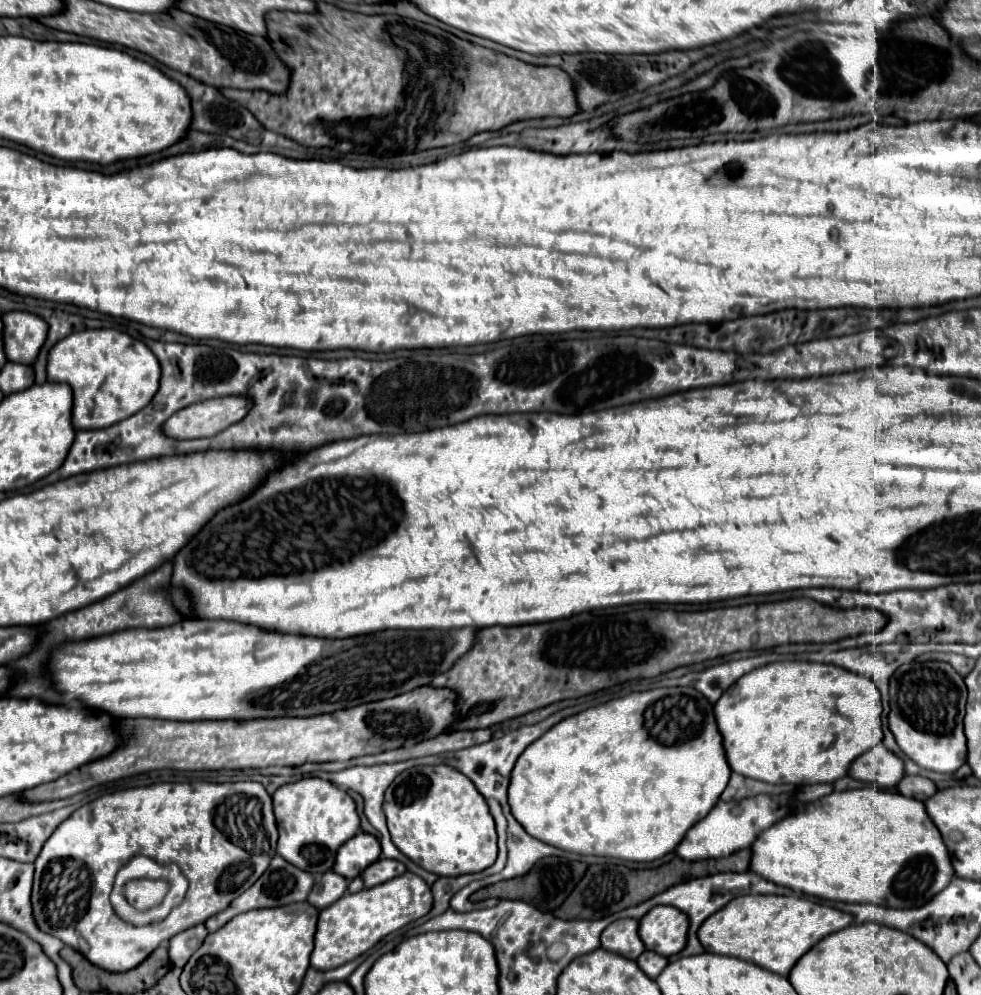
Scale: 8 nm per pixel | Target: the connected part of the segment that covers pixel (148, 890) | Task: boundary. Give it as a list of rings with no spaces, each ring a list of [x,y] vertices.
[[[132,881],[126,889],[128,899],[134,903],[136,909],[148,909],[162,901],[164,895],[156,895],[156,883],[154,881]]]

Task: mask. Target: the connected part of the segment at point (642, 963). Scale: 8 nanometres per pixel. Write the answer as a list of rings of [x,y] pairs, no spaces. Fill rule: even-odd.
[[[644,951],[644,953],[636,959],[636,963],[638,963],[638,967],[640,967],[650,979],[656,979],[656,977],[662,973],[662,969],[668,965],[668,959],[662,957],[662,955],[658,955],[658,953],[654,953],[654,951]]]

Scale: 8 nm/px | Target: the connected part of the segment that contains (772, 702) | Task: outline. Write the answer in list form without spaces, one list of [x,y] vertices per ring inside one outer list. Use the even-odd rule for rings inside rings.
[[[778,661],[746,673],[714,705],[716,723],[724,737],[726,759],[732,771],[766,781],[790,785],[834,783],[844,777],[850,763],[882,741],[880,691],[864,675],[856,675],[826,663]]]

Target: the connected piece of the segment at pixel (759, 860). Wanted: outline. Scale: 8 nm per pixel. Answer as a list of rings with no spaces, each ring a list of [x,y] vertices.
[[[870,785],[864,789],[852,789],[852,791],[834,791],[814,803],[804,805],[804,809],[796,815],[788,815],[786,819],[782,819],[780,823],[772,825],[770,829],[762,831],[758,835],[758,839],[752,845],[752,861],[750,861],[750,869],[756,871],[758,875],[762,875],[768,881],[774,881],[778,885],[790,887],[794,891],[806,893],[806,895],[814,895],[814,897],[822,897],[822,899],[830,899],[830,901],[844,901],[844,903],[876,903],[882,907],[920,907],[926,901],[930,901],[934,895],[938,895],[938,891],[942,891],[954,877],[954,867],[948,855],[948,849],[942,841],[942,835],[938,831],[938,827],[934,825],[934,821],[930,819],[930,815],[926,813],[924,803],[904,797],[896,791],[888,791],[888,789],[880,789],[878,785]]]

